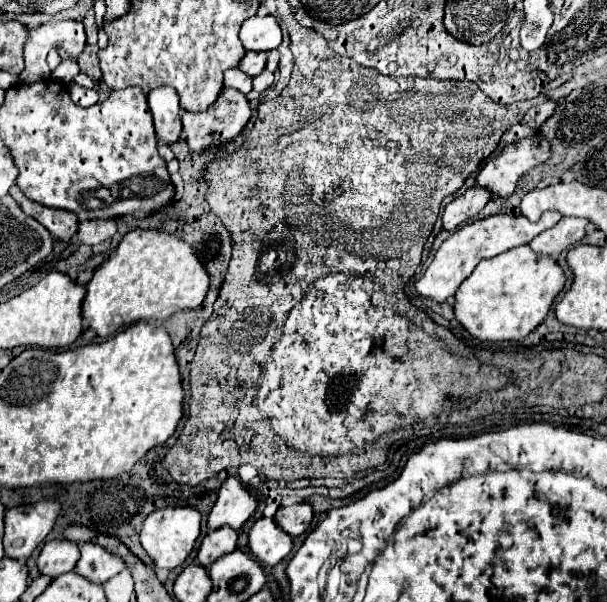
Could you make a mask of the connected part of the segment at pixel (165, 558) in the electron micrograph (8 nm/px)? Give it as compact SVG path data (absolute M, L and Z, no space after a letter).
M164 507L154 513L150 513L142 523L140 543L152 557L156 567L162 569L174 569L186 561L190 551L194 549L194 543L200 535L200 521L202 515L194 507Z

